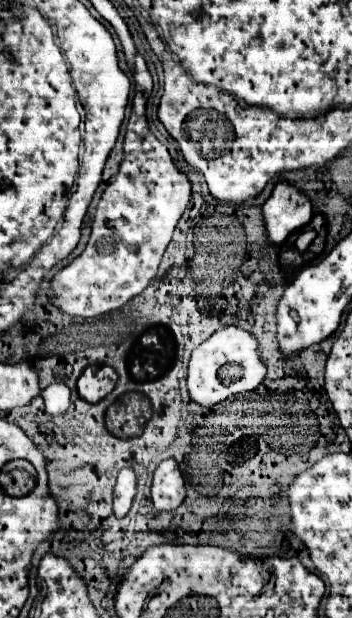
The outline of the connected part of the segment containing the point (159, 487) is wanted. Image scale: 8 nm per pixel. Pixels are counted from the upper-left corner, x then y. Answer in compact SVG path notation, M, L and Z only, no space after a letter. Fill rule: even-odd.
M162 460L154 470L152 482L152 502L156 510L176 510L186 496L184 478L180 474L178 464L170 460Z

